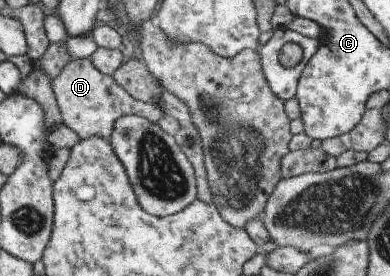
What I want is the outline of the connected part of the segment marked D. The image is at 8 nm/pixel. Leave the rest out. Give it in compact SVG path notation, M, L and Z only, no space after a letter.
M88 57L71 58L61 72L50 80L50 87L62 123L73 130L79 139L98 136L107 140L115 119L123 115L135 115L157 124L164 116L157 103L135 100L123 88L117 86L110 75L99 72Z

